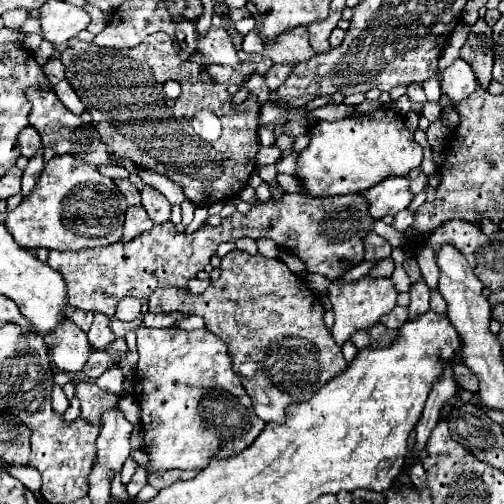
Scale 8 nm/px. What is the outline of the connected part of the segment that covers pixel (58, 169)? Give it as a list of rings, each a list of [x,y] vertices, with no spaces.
[[[56,155],[46,163],[38,183],[22,199],[22,203],[16,209],[6,213],[4,225],[22,249],[40,249],[40,247],[58,249],[58,251],[94,249],[94,247],[104,247],[120,241],[126,207],[128,205],[124,201],[124,195],[116,189],[116,185],[112,185],[112,179],[98,173],[96,165],[84,163],[74,155]]]

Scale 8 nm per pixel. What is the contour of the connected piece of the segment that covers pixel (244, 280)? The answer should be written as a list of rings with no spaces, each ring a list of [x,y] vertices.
[[[230,251],[222,257],[222,273],[210,287],[194,295],[182,287],[158,287],[150,295],[150,313],[188,313],[200,315],[206,323],[206,329],[220,337],[232,355],[234,371],[242,379],[242,387],[252,399],[256,415],[264,421],[284,423],[284,409],[290,403],[308,401],[322,385],[326,385],[334,375],[346,369],[346,359],[340,351],[340,345],[332,339],[324,325],[324,308],[319,296],[316,296],[306,281],[294,275],[280,259],[268,259],[264,255],[248,255],[244,251]]]

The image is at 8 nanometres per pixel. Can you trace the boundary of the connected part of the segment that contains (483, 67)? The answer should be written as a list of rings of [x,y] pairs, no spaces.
[[[478,19],[470,27],[468,39],[460,49],[460,57],[474,69],[478,85],[488,89],[492,81],[494,45],[492,45],[492,29],[486,25],[484,19]]]

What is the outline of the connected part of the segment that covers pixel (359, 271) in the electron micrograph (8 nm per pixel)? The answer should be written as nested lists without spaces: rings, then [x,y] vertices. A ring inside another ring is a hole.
[[[362,261],[358,265],[355,265],[352,269],[348,270],[341,278],[334,281],[350,282],[360,279],[364,275],[367,275],[371,268],[373,268],[377,263],[372,263],[369,261]]]

